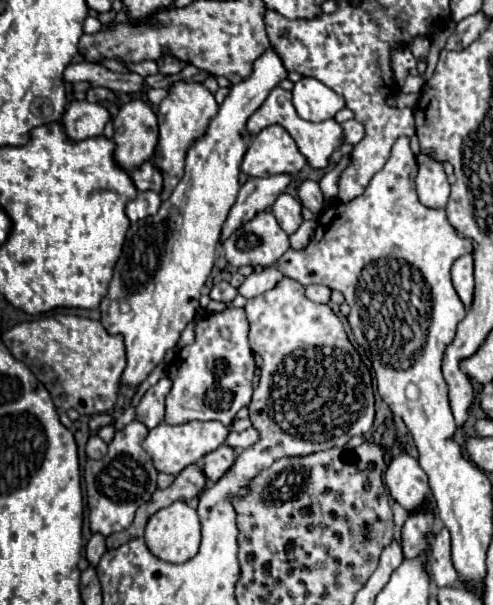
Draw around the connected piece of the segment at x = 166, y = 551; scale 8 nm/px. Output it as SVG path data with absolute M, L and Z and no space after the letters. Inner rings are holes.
M173 502L167 508L161 508L157 514L149 518L149 524L145 528L145 542L147 548L165 562L187 562L199 552L201 544L201 522L197 516L197 510L191 508L185 502Z

